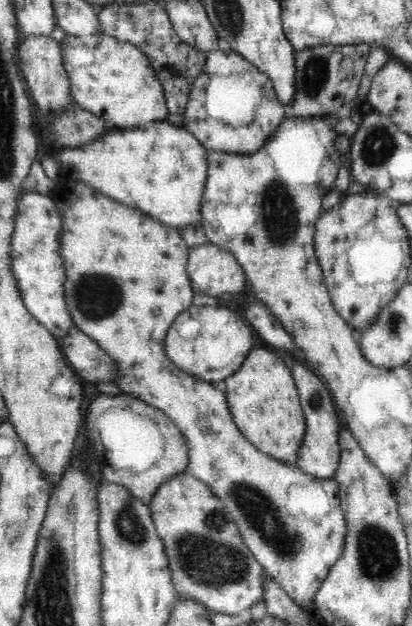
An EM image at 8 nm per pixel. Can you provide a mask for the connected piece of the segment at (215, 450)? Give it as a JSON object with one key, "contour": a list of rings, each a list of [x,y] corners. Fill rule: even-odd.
{"contour":[[[78,180],[78,181],[63,181],[58,187],[57,193],[52,195],[52,200],[57,205],[65,224],[65,230],[61,235],[61,251],[62,259],[64,259],[65,274],[67,274],[67,282],[64,284],[64,297],[68,303],[68,311],[72,314],[72,321],[74,325],[84,334],[86,334],[92,341],[96,342],[118,365],[118,375],[120,380],[112,382],[116,384],[120,390],[134,398],[138,398],[150,406],[161,410],[166,416],[172,419],[172,422],[181,430],[184,438],[187,439],[186,446],[188,447],[188,472],[196,476],[204,485],[210,487],[212,492],[224,503],[224,508],[228,511],[234,524],[240,531],[240,536],[244,539],[246,545],[255,559],[264,567],[265,572],[276,581],[282,590],[300,607],[306,606],[308,602],[315,602],[316,592],[324,582],[324,578],[328,576],[328,572],[332,566],[338,562],[340,554],[344,548],[344,540],[348,534],[348,525],[346,525],[346,517],[344,511],[340,507],[339,485],[335,482],[334,478],[331,480],[325,478],[313,477],[312,474],[306,474],[304,471],[290,466],[289,464],[282,463],[261,450],[258,450],[238,429],[238,425],[232,418],[232,413],[226,400],[226,393],[218,390],[212,383],[198,380],[191,374],[181,371],[170,362],[164,351],[164,340],[170,325],[174,319],[187,308],[192,306],[192,297],[194,296],[194,289],[190,283],[190,278],[187,272],[188,252],[189,247],[183,240],[178,229],[168,227],[159,222],[157,219],[152,219],[146,214],[143,214],[137,209],[125,206],[121,202],[102,194],[100,191],[93,189],[92,186]],[[204,414],[208,416],[210,424],[212,424],[212,432],[204,434],[198,428],[198,416]]]}

